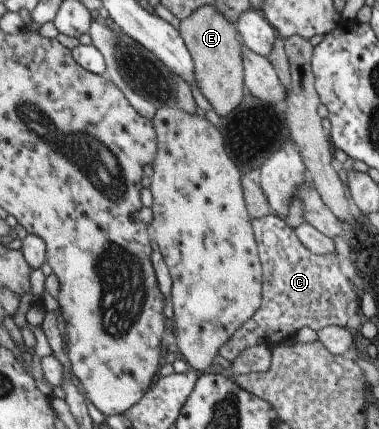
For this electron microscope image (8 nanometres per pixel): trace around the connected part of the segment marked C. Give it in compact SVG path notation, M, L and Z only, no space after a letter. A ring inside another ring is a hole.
M272 213L251 219L251 228L262 268L260 306L226 344L222 344L218 355L231 363L246 348L256 345L273 348L293 338L304 326L315 332L328 325L346 327L346 320L356 314L359 302L350 288L352 282L340 272L334 253L312 254L298 241L293 229Z

